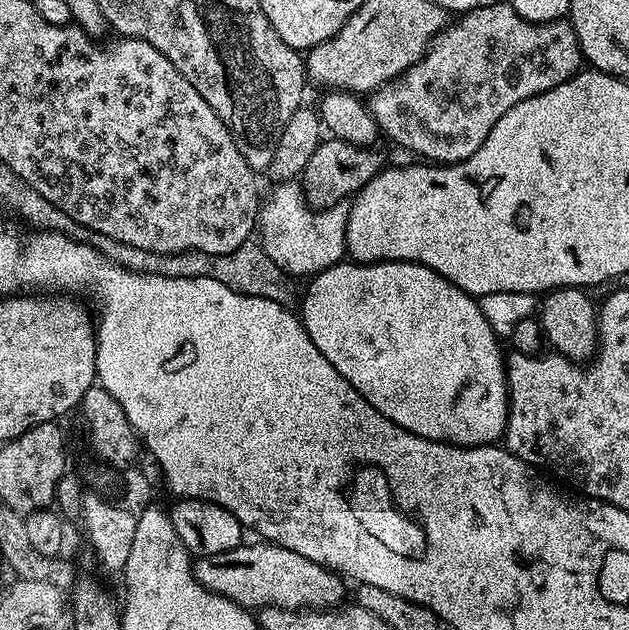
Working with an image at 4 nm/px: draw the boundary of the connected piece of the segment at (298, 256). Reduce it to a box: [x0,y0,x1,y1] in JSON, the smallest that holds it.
[258,181,348,276]

